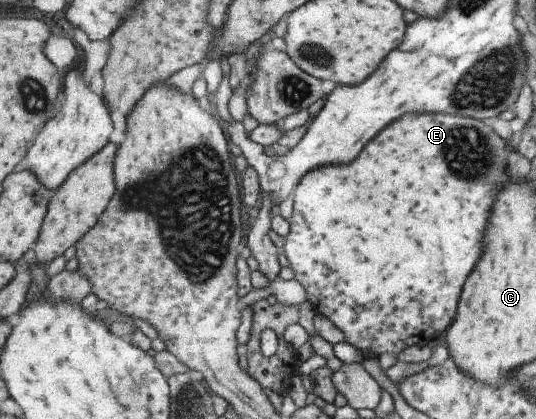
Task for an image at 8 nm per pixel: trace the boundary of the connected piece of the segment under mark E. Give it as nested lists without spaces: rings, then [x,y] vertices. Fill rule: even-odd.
[[[408,115],[408,119],[400,119],[396,127],[388,127],[352,167],[326,166],[320,170],[311,171],[294,189],[293,215],[289,221],[290,233],[282,247],[294,271],[294,278],[305,285],[312,309],[316,314],[326,316],[345,335],[345,339],[357,350],[357,355],[367,354],[377,358],[382,353],[398,355],[405,347],[425,345],[437,338],[451,324],[457,310],[457,303],[461,294],[463,283],[468,274],[475,269],[478,257],[482,253],[482,237],[488,225],[490,207],[494,201],[496,191],[508,181],[506,175],[506,157],[508,157],[506,143],[486,127],[482,121],[466,119],[466,117],[452,117],[452,115]],[[468,131],[478,133],[478,141],[466,141]]]

